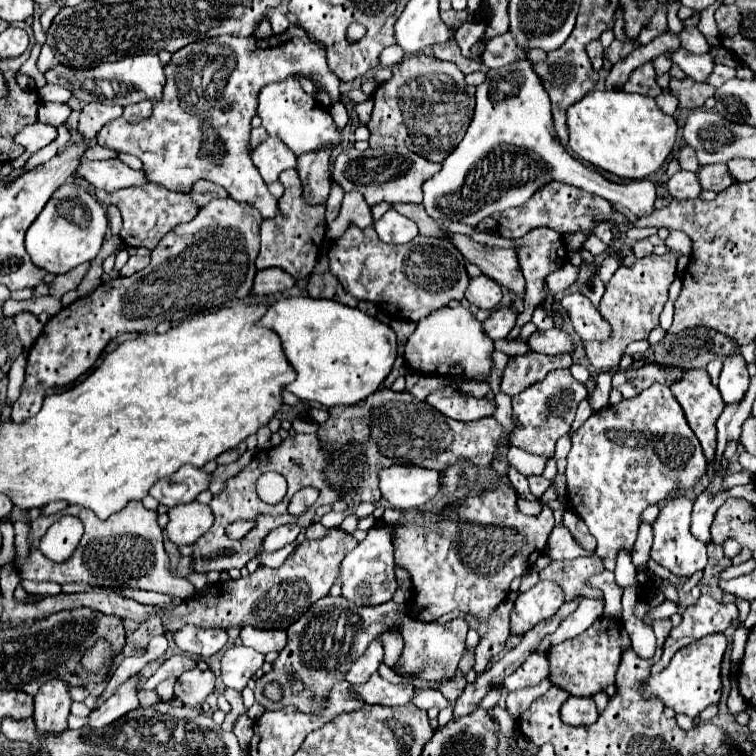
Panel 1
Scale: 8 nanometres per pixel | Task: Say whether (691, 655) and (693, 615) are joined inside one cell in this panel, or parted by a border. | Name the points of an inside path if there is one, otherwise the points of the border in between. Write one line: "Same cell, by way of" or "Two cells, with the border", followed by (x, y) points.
Two cells, with the border (650, 674), (658, 675), (663, 671), (679, 649), (691, 645), (691, 643), (695, 643), (695, 641), (707, 635), (724, 632)

